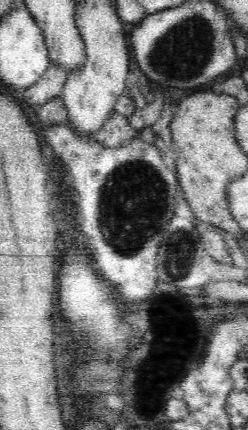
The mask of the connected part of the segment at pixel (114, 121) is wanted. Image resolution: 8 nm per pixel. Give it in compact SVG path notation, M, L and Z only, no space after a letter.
M117 112L106 120L102 130L92 132L92 139L108 148L116 148L130 139L141 139L140 130L130 126L129 119Z

